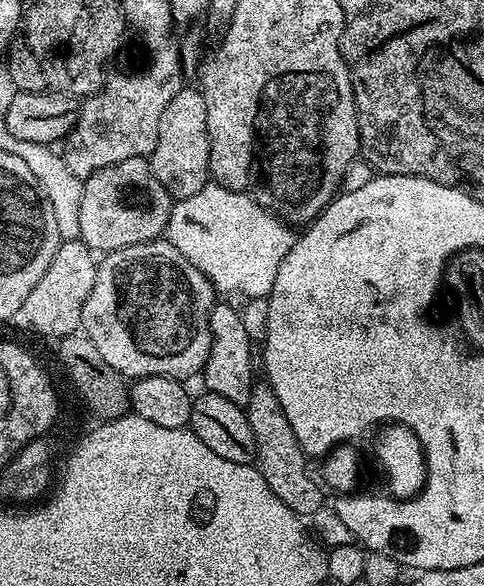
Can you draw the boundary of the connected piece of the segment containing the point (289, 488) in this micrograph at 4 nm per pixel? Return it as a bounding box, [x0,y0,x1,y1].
[246,385,325,516]

